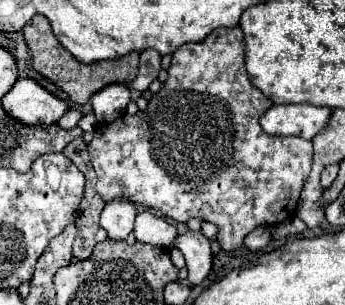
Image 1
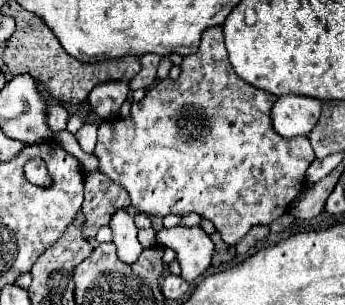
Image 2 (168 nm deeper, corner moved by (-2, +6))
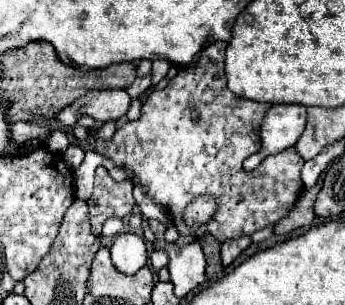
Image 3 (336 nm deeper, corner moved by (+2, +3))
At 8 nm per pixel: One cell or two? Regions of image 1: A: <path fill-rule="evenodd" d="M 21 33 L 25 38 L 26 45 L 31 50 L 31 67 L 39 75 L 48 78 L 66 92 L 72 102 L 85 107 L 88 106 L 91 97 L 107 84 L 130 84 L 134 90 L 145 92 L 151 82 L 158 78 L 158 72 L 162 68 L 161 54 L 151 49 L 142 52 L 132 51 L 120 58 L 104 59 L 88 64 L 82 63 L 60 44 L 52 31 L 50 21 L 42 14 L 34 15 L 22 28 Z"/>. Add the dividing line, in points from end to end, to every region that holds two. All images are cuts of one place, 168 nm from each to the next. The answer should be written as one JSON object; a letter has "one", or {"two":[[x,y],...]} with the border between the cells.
{"A":{"two":[[139,52],[137,74],[131,83]]}}

